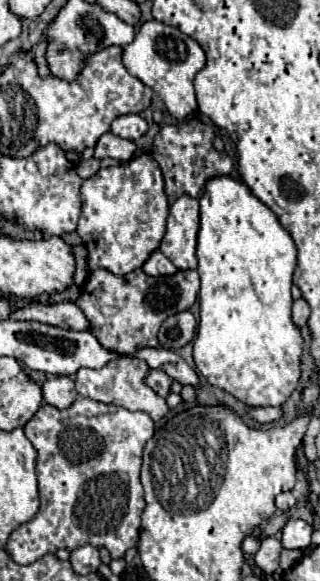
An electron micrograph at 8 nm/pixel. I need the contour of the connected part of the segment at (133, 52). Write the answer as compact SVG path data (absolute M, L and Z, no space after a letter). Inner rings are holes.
M148 20L138 26L134 40L122 50L122 62L126 70L132 76L140 78L154 92L158 92L166 104L166 110L174 118L186 118L198 110L192 80L204 68L206 56L196 40L182 34L176 26L162 24L158 20Z

